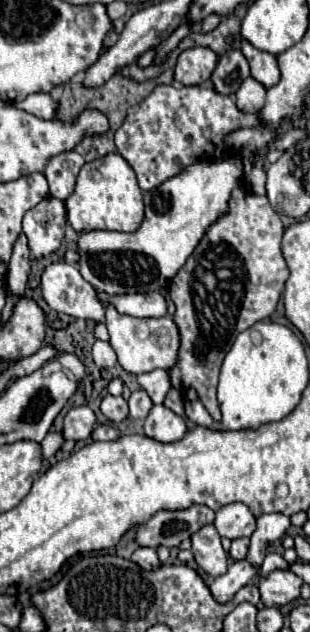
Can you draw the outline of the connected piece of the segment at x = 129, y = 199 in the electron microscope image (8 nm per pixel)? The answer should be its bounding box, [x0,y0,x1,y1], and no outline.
[66,154,142,234]

